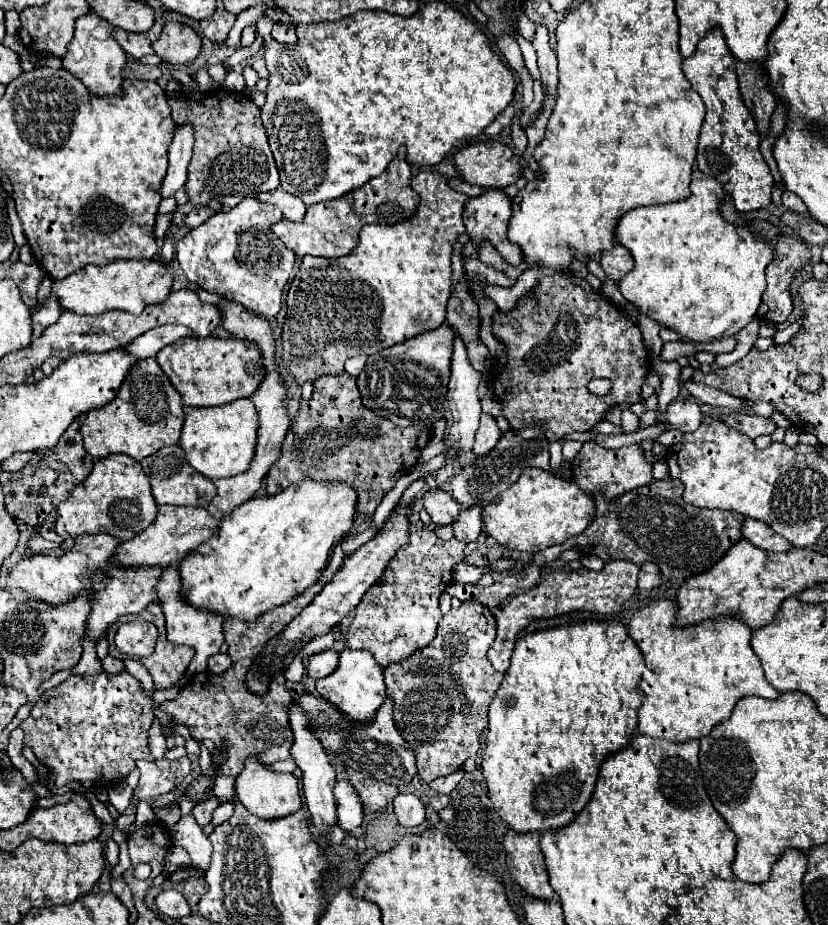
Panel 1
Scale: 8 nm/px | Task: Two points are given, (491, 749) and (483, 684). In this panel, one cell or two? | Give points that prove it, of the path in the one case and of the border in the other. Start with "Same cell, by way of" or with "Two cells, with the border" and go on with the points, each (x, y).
Two cells, with the border (483, 744), (484, 734), (488, 725), (489, 705), (503, 682), (504, 674)

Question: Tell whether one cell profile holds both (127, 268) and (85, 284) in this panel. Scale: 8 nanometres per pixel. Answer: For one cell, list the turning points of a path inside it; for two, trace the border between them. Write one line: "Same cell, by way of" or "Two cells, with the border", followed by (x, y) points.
Same cell, by way of (113, 284), (86, 285)

